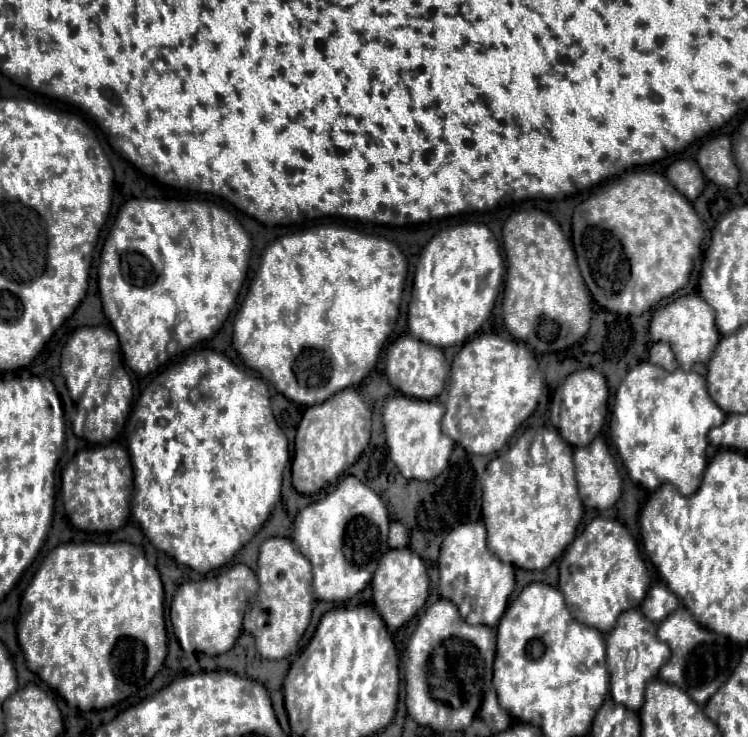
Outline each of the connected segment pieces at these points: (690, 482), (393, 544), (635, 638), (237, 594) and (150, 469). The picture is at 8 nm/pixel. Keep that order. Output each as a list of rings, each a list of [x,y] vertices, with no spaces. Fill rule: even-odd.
[[[641,362],[627,372],[617,394],[615,406],[611,412],[611,438],[621,456],[629,476],[633,482],[641,484],[647,490],[655,490],[659,484],[669,482],[683,492],[683,496],[691,496],[697,492],[703,470],[707,466],[707,432],[715,428],[715,424],[723,424],[725,412],[707,396],[705,378],[697,372],[687,372],[677,368],[675,372],[663,372],[663,368],[655,368],[651,362]]]
[[[391,522],[389,530],[389,548],[405,548],[409,544],[407,528],[401,522]]]
[[[627,610],[619,616],[615,628],[605,636],[607,640],[607,670],[611,676],[611,696],[617,704],[623,704],[629,710],[639,710],[643,706],[643,694],[649,680],[657,678],[659,668],[671,656],[667,644],[663,644],[657,636],[657,626],[647,620],[641,610]]]
[[[235,564],[213,578],[183,582],[173,596],[169,610],[173,632],[181,648],[185,652],[201,652],[207,656],[217,656],[231,650],[241,634],[243,614],[255,590],[257,576],[247,564]]]
[[[197,350],[191,352],[183,358],[183,362],[169,366],[163,370],[141,394],[133,408],[133,422],[135,422],[135,432],[129,438],[129,454],[135,470],[135,492],[133,492],[133,516],[139,522],[141,530],[149,538],[149,542],[167,552],[171,558],[175,558],[179,564],[185,564],[201,574],[225,566],[239,550],[245,546],[255,532],[263,526],[263,522],[271,516],[275,502],[281,496],[281,478],[283,478],[283,468],[289,462],[289,442],[281,428],[275,422],[275,416],[271,412],[271,402],[269,402],[269,388],[265,380],[259,376],[252,376],[235,365],[225,354],[215,352],[215,350]]]

